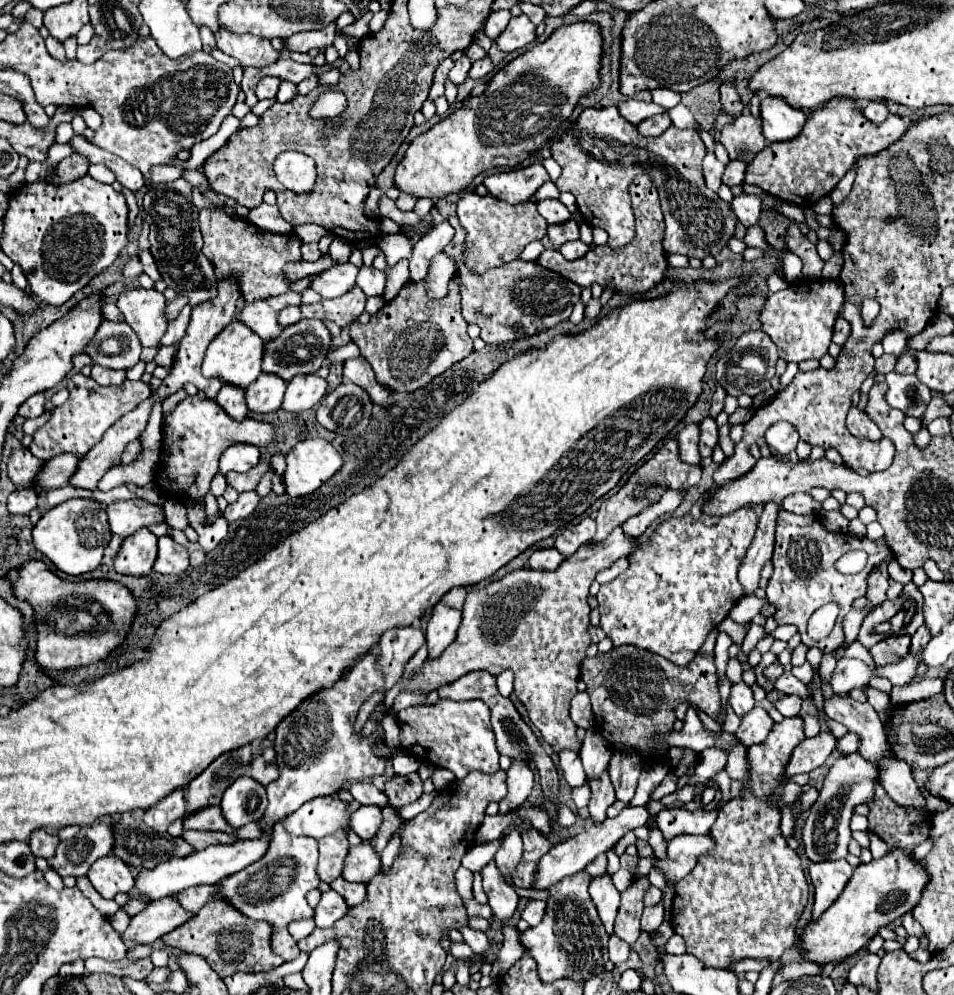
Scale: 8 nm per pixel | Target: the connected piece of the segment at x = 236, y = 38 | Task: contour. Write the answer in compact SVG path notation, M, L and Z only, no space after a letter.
M220 28L220 32L216 34L216 44L224 54L230 54L240 60L244 68L264 68L282 58L282 54L272 48L270 40L250 34L230 34L224 28Z

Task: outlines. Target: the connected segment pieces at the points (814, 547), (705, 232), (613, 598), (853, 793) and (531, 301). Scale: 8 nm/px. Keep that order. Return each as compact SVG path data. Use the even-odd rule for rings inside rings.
M780 510L778 512L778 520L776 520L776 546L774 546L774 556L772 556L772 566L774 572L768 580L766 586L766 600L770 604L774 604L776 608L776 622L778 624L794 624L798 626L798 632L802 636L802 642L812 648L820 648L822 652L834 652L836 648L840 648L844 644L844 628L842 628L842 620L844 616L850 612L852 602L860 596L866 596L866 578L872 572L872 568L876 568L880 562L884 562L890 556L890 548L886 548L884 538L880 540L868 540L868 538L854 538L850 534L834 534L828 532L822 522L818 520L818 516L810 514L810 516L798 516L794 512L786 512ZM848 550L866 550L868 552L868 564L860 574L852 574L852 576L844 576L834 568L834 562L846 554ZM828 602L838 602L840 604L840 614L836 620L836 626L832 630L832 634L820 642L812 642L812 638L806 634L806 622L808 618L824 604Z
M616 106L586 108L574 128L574 134L562 134L552 144L552 158L562 166L562 176L556 180L556 186L560 192L574 192L584 222L604 228L610 236L610 248L622 248L634 240L634 212L628 188L634 176L644 174L646 166L650 166L654 186L658 188L666 224L664 248L668 254L674 252L702 260L706 256L718 256L728 246L738 218L730 212L730 204L720 200L704 184L702 160L706 148L696 132L670 126L662 136L646 140L634 124L618 114Z
M750 506L740 508L726 516L700 516L700 520L670 518L656 528L656 534L648 544L640 544L630 554L630 568L614 578L610 584L600 586L598 592L598 610L600 610L600 628L614 642L614 646L634 644L638 648L656 652L678 666L686 666L698 654L698 648L704 644L708 632L716 628L732 610L732 606L742 598L744 590L738 584L736 572L738 566L754 538L756 514Z
M860 752L842 756L834 762L830 772L824 776L824 786L820 788L818 800L812 804L808 818L802 824L802 840L806 856L812 862L846 858L842 850L846 850L848 846L848 822L852 818L852 808L856 804L866 804L872 800L876 778L878 778L876 766L864 760Z
M448 216L448 222L452 224L456 234L450 240L450 244L444 248L444 252L456 258L458 264L456 274L462 278L462 292L460 292L462 316L470 324L478 324L482 328L480 338L486 344L504 344L526 336L534 336L570 318L572 306L580 300L580 292L582 292L578 284L558 276L556 272L550 272L548 268L542 268L536 262L526 262L526 260L514 260L510 264L486 272L484 276L472 274L462 262L466 230L460 226L456 216Z

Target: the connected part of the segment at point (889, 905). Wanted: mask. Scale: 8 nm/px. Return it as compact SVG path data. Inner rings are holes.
M892 848L880 860L870 864L860 864L852 878L848 880L844 892L836 904L822 914L820 920L810 922L800 934L802 948L808 950L808 958L818 964L842 962L848 956L862 950L878 930L896 918L902 918L906 912L912 912L930 880L924 864L906 854L906 850Z

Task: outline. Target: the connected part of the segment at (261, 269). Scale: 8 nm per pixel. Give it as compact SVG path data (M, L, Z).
M204 208L198 214L198 224L202 230L204 256L214 264L214 274L220 278L236 278L242 294L242 302L264 300L276 294L284 294L286 288L290 290L292 282L286 280L282 268L290 262L298 262L298 248L300 240L292 234L280 236L262 232L254 228L254 224L246 222L244 218L232 216L218 208Z

